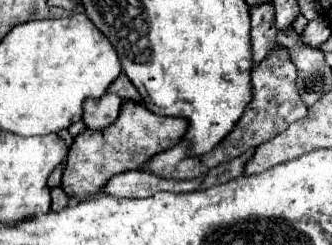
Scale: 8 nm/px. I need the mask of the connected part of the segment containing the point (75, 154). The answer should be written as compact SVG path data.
M124 101L118 119L106 129L84 129L68 151L66 169L62 175L62 189L68 197L88 199L100 193L112 175L142 169L148 159L180 143L188 129L188 121L182 117L158 117L142 103Z

